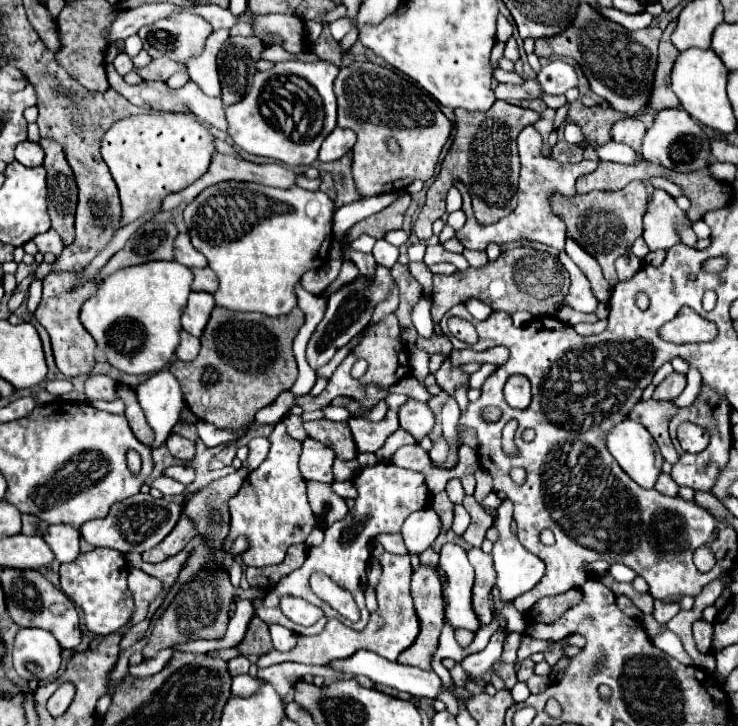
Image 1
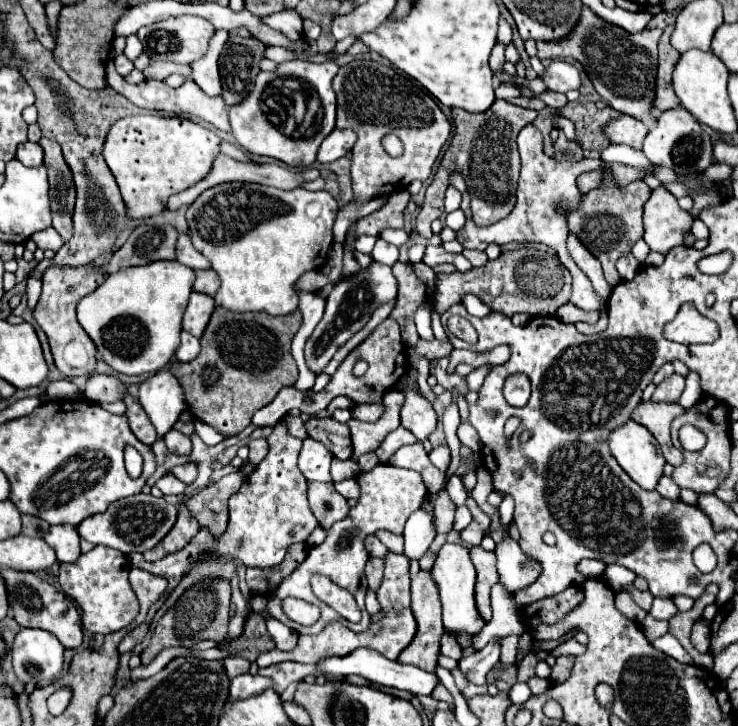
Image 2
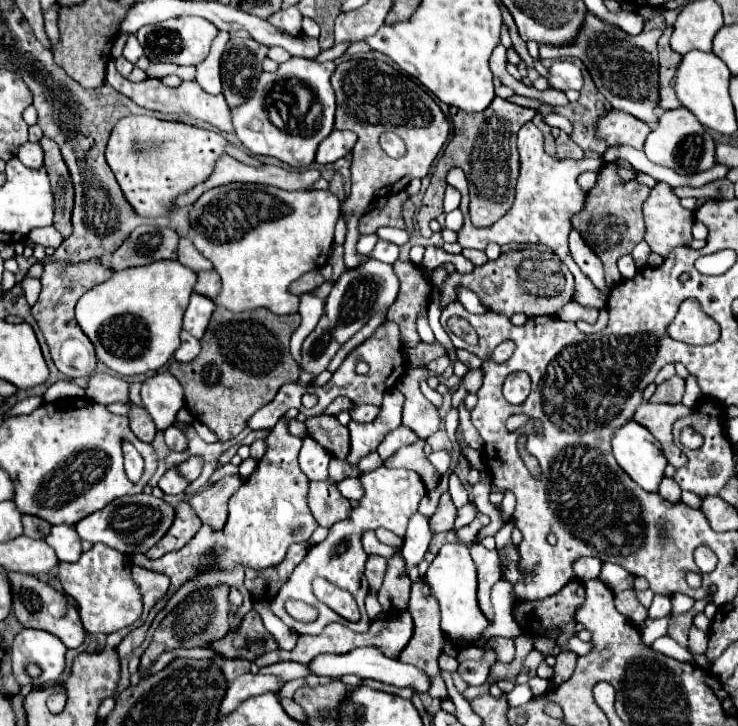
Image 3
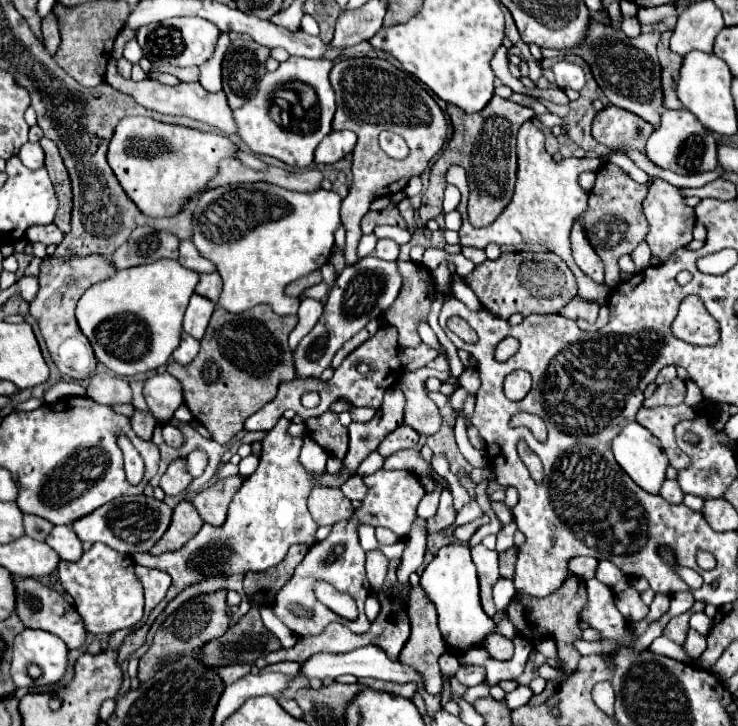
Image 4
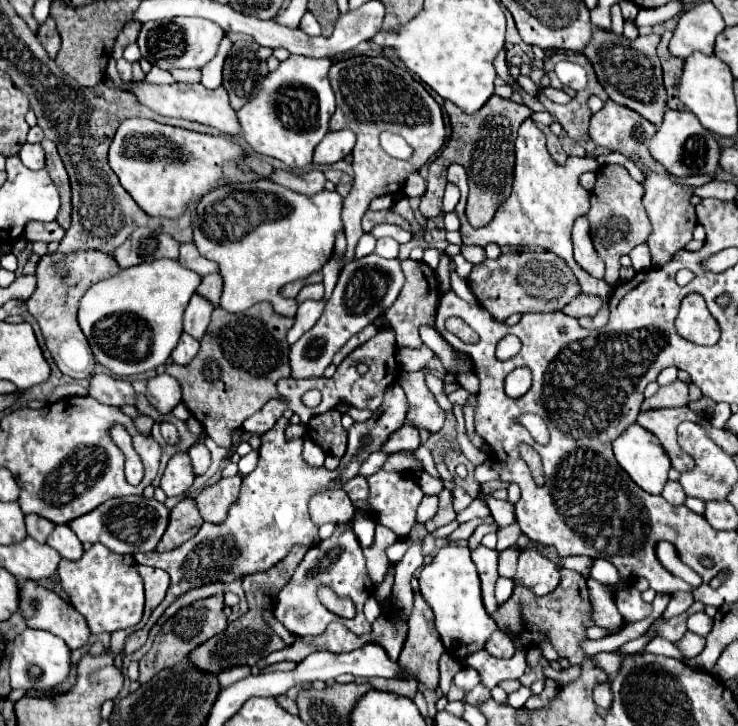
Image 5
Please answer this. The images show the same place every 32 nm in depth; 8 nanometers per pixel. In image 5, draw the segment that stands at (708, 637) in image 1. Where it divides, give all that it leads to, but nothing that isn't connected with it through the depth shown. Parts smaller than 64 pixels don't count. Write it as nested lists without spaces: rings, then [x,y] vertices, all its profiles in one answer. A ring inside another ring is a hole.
[[[686,632],[684,640],[678,640],[678,650],[682,652],[684,658],[696,656],[698,652],[702,652],[702,648],[704,648],[704,638],[694,632]]]

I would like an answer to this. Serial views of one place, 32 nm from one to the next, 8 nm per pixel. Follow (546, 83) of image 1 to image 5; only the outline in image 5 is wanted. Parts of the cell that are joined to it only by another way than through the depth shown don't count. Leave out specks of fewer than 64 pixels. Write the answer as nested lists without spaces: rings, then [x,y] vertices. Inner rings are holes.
[[[560,60],[554,66],[554,72],[560,78],[560,82],[570,86],[572,90],[578,92],[578,90],[586,88],[586,70],[580,64],[574,64],[574,62],[568,62],[568,60]]]

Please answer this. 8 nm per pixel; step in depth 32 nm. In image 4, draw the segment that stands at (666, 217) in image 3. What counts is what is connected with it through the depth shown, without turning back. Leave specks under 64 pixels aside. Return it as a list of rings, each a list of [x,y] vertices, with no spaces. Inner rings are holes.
[[[652,178],[652,182],[648,184],[648,196],[644,198],[644,214],[650,224],[646,242],[652,250],[652,256],[656,256],[660,262],[666,262],[674,250],[684,248],[692,240],[696,214],[694,214],[694,208],[686,204],[686,196],[682,196],[682,188],[672,186],[662,178]]]

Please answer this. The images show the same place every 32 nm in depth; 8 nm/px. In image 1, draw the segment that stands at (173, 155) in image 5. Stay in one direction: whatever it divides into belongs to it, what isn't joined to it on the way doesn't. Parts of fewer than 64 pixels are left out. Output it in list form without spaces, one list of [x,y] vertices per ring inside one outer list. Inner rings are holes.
[[[152,112],[152,114],[138,114],[138,116],[128,116],[124,120],[118,120],[104,134],[100,152],[120,190],[122,222],[130,224],[146,216],[148,212],[158,212],[168,194],[180,192],[188,184],[204,176],[204,170],[208,170],[208,164],[212,162],[212,152],[216,152],[214,142],[216,138],[210,134],[210,130],[204,128],[190,112]]]

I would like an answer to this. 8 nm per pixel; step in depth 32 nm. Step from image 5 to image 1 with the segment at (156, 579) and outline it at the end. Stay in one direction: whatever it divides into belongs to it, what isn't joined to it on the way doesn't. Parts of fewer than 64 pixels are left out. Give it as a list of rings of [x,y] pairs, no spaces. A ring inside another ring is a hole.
[[[130,568],[128,588],[132,590],[134,600],[136,600],[136,612],[130,620],[130,624],[138,624],[146,618],[146,610],[148,610],[150,600],[154,600],[162,592],[162,584],[154,576],[148,576],[146,572],[142,572],[138,568]]]

